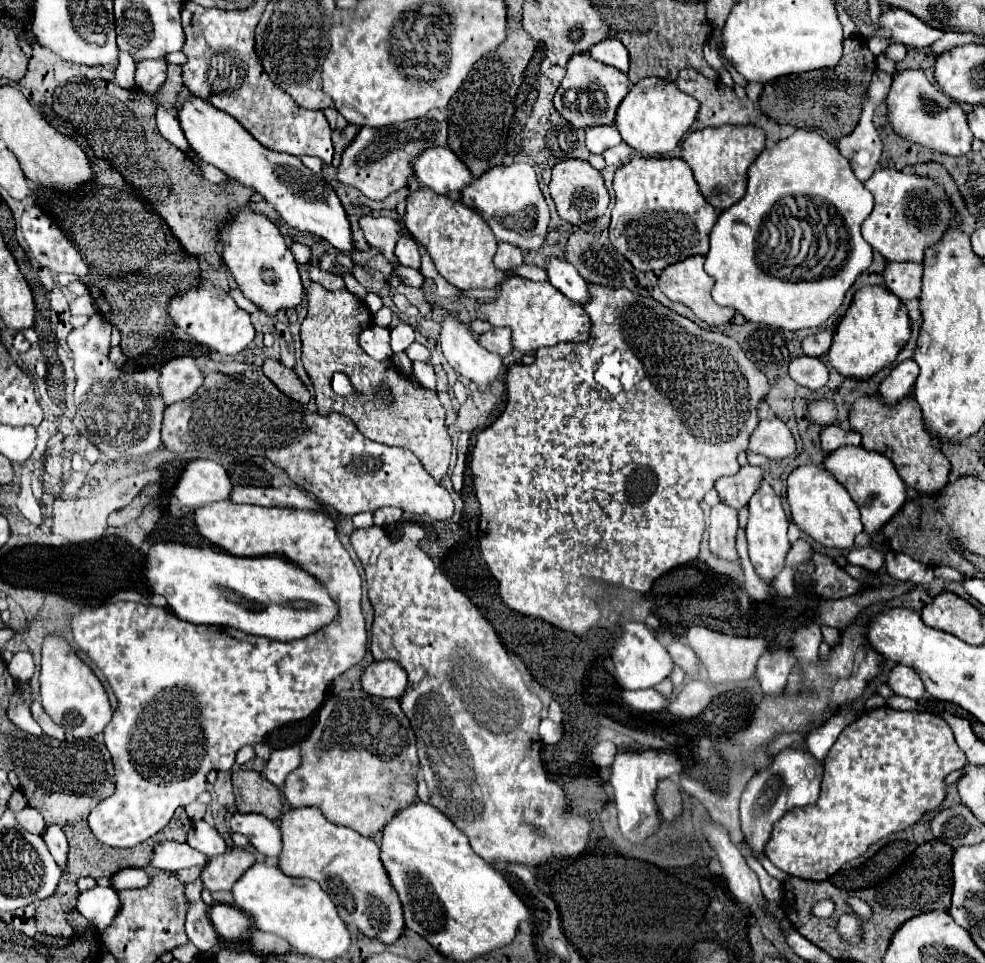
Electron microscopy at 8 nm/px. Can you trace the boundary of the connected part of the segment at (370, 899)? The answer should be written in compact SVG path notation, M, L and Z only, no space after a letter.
M292 808L280 818L280 830L282 830L282 854L280 854L280 870L294 878L310 878L318 880L318 884L332 896L334 902L338 902L338 914L340 918L350 926L354 924L364 936L372 940L380 940L384 944L394 944L404 932L404 910L400 904L400 898L396 896L396 890L392 888L392 882L388 880L388 872L380 860L378 844L372 838L364 838L352 828L336 826L332 824L318 808Z

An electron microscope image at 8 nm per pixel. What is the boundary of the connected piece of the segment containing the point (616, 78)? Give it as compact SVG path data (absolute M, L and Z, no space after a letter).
M574 54L568 62L566 76L554 94L556 110L576 128L590 128L602 124L614 124L616 108L630 90L630 80L618 68L600 64L588 54Z

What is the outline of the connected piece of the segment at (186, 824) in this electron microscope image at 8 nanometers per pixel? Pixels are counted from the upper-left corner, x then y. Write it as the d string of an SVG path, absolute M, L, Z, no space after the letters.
M180 808L174 818L168 822L168 826L162 830L162 834L158 834L158 842L166 842L166 840L176 840L176 842L186 842L186 834L190 830L192 822L186 816L184 808Z

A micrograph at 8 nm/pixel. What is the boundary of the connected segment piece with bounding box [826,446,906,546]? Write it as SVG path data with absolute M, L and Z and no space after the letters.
M844 446L828 454L826 468L838 478L840 484L844 484L844 488L850 492L852 500L860 508L864 532L868 532L874 538L874 546L882 546L884 542L878 540L876 532L902 508L906 500L906 484L898 476L892 460L888 460L880 452L864 450L862 446Z

